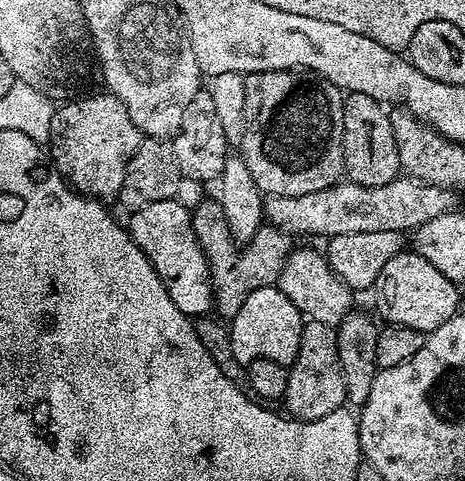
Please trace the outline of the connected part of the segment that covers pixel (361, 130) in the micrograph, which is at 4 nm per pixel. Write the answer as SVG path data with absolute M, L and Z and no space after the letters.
M347 93L342 99L342 165L347 179L361 186L383 186L399 177L402 165L398 155L398 145L394 142L394 133L390 123L390 114L383 103L372 96Z

